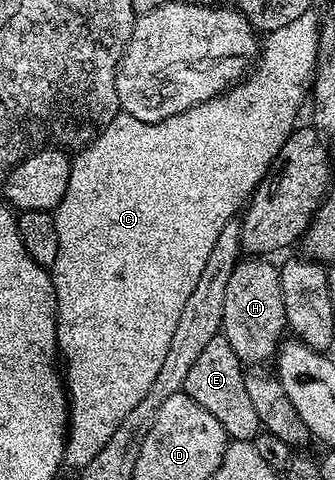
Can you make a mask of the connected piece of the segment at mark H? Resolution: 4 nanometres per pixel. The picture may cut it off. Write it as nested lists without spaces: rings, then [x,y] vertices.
[[[259,255],[240,259],[233,275],[229,275],[229,287],[225,287],[221,333],[229,339],[229,347],[237,351],[237,359],[247,367],[263,367],[270,357],[272,360],[278,354],[281,342],[288,332],[285,303],[281,299],[279,269],[271,261],[274,260]]]

